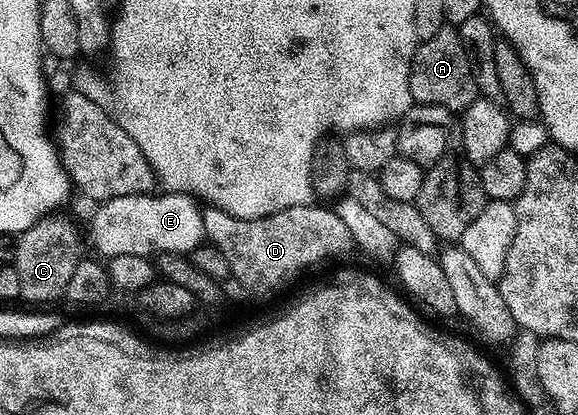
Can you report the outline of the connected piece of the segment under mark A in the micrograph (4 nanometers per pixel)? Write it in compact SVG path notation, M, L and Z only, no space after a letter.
M443 25L436 37L421 40L414 48L414 56L410 62L410 92L415 104L440 105L452 113L461 113L468 105L480 98L480 84L472 62L471 52L458 36L458 28L454 25Z

